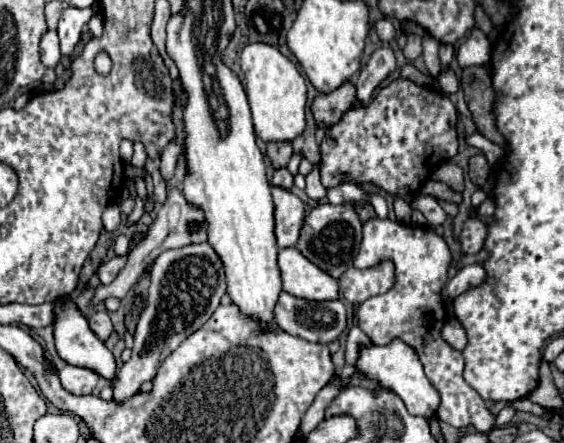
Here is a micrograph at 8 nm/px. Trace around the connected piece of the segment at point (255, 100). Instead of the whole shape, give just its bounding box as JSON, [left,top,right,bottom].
[241,43,307,141]

